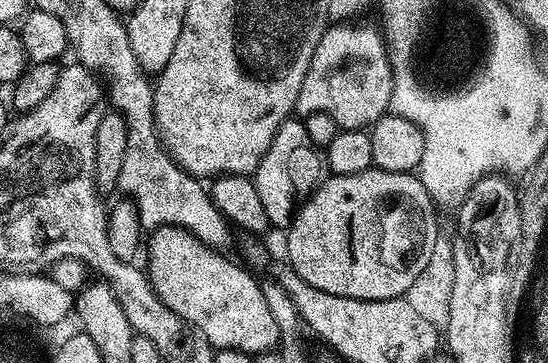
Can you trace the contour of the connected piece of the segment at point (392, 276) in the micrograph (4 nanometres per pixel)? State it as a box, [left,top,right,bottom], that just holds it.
[287,168,438,300]

